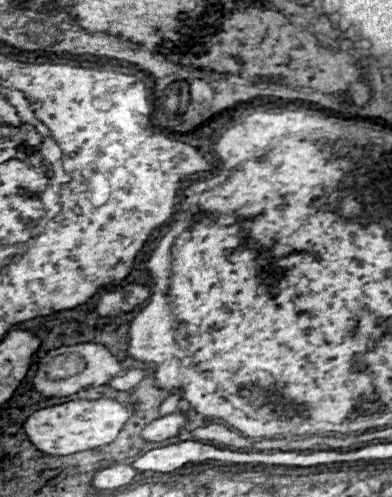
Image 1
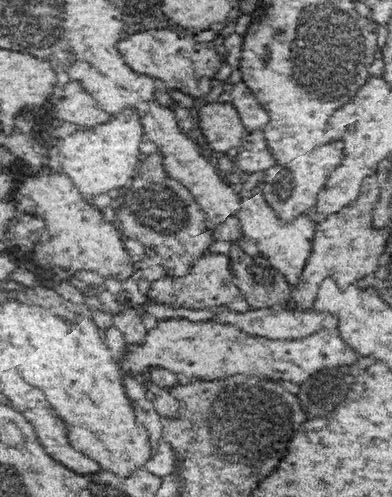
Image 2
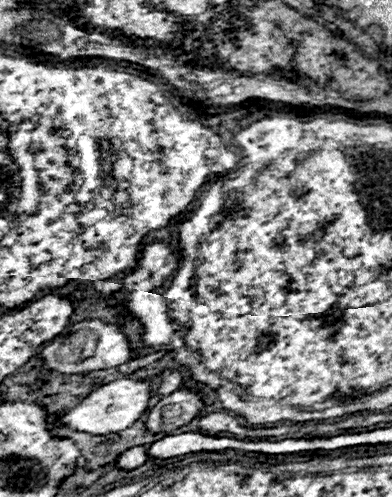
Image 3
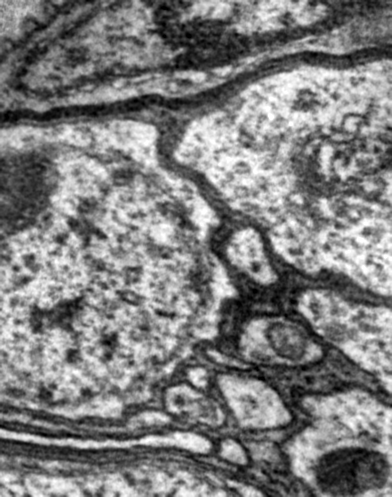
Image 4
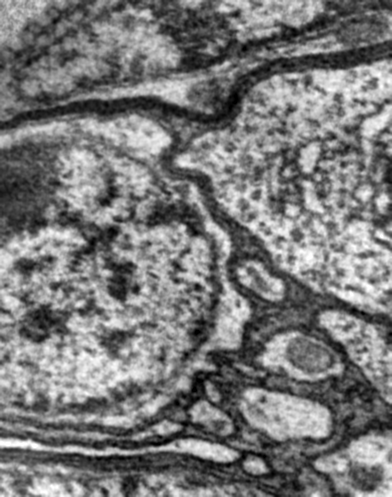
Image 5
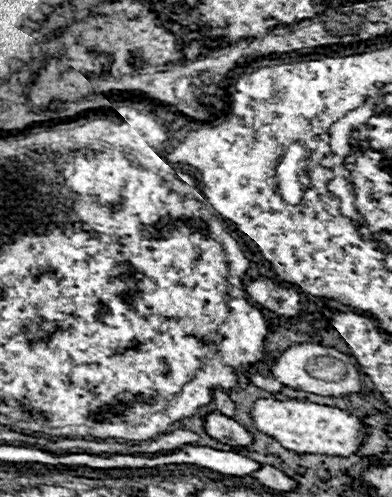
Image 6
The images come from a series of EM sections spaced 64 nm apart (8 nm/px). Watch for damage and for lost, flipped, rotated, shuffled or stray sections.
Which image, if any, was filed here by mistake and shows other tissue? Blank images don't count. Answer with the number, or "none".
2

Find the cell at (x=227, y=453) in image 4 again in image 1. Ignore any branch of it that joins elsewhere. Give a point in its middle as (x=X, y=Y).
(x=110, y=479)

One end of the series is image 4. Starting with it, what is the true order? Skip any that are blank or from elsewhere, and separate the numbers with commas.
4, 3, 5, 6, 1

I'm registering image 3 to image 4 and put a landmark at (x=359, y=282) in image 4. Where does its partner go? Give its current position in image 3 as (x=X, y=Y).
(x=17, y=281)

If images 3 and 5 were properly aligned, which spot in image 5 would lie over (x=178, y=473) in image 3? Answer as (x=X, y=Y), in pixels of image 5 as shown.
(x=198, y=474)

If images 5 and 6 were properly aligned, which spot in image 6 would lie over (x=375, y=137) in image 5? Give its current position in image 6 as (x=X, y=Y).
(x=366, y=130)

